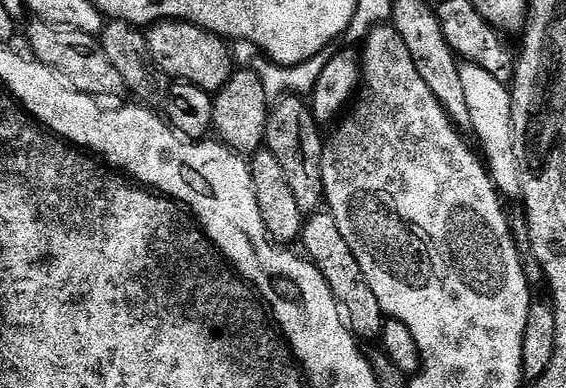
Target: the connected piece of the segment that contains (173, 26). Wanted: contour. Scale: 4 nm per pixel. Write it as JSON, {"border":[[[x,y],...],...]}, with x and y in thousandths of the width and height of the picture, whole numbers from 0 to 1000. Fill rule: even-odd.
{"border":[[[272,54],[254,77],[254,90],[265,157],[307,211],[327,211],[380,245],[415,186],[406,108],[334,54]]]}

